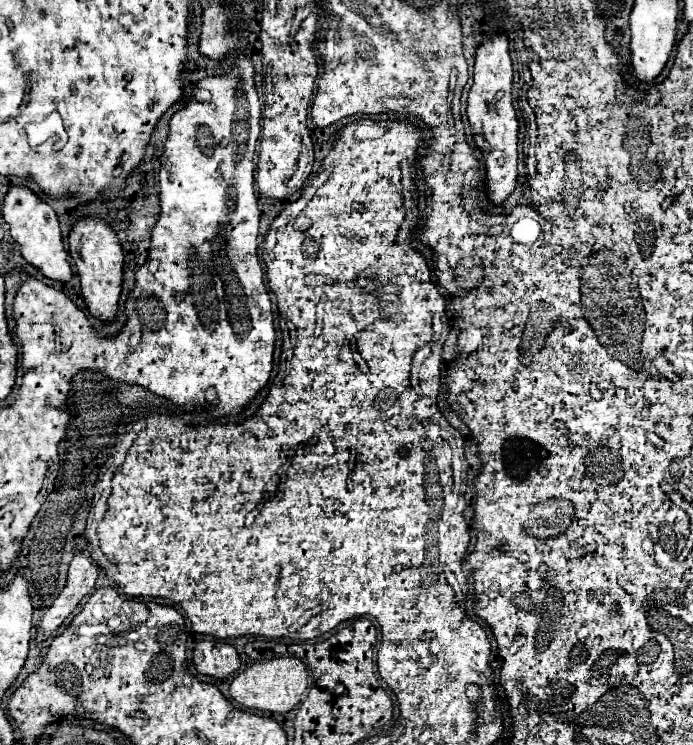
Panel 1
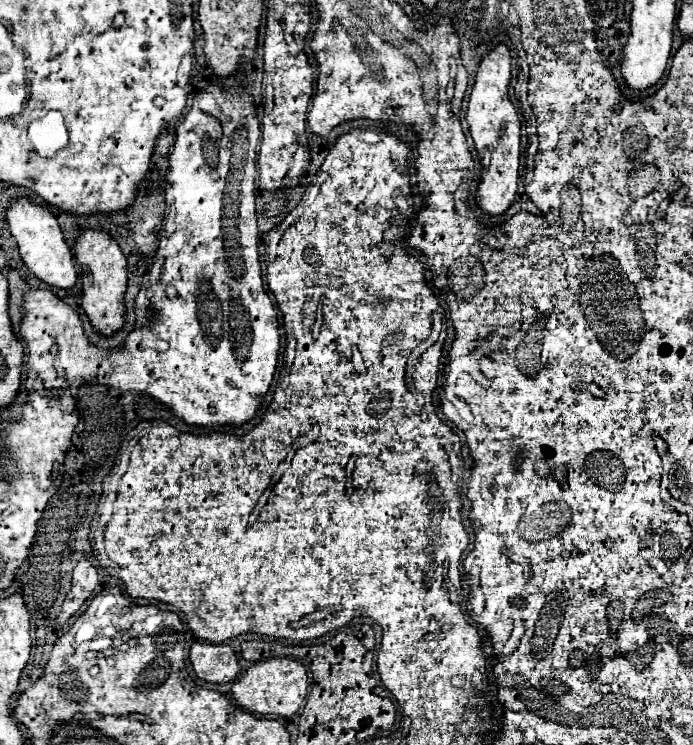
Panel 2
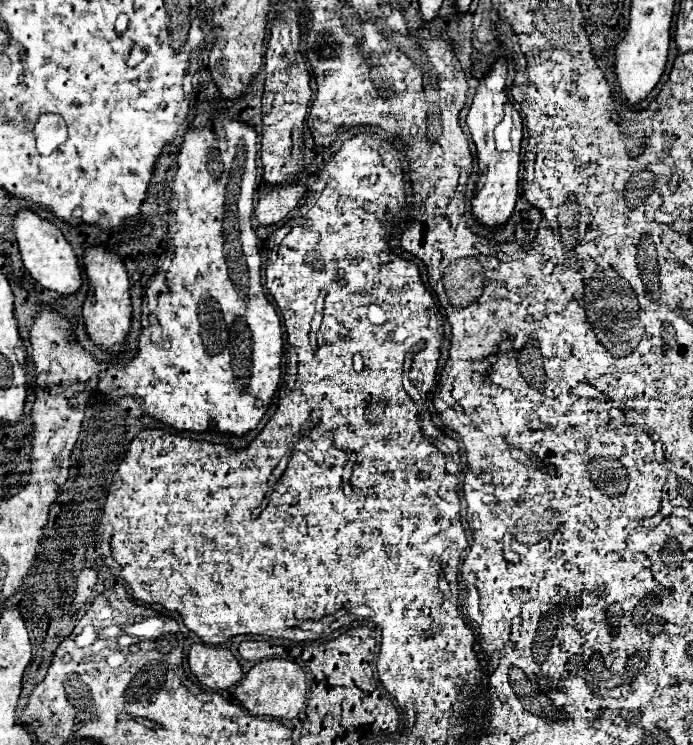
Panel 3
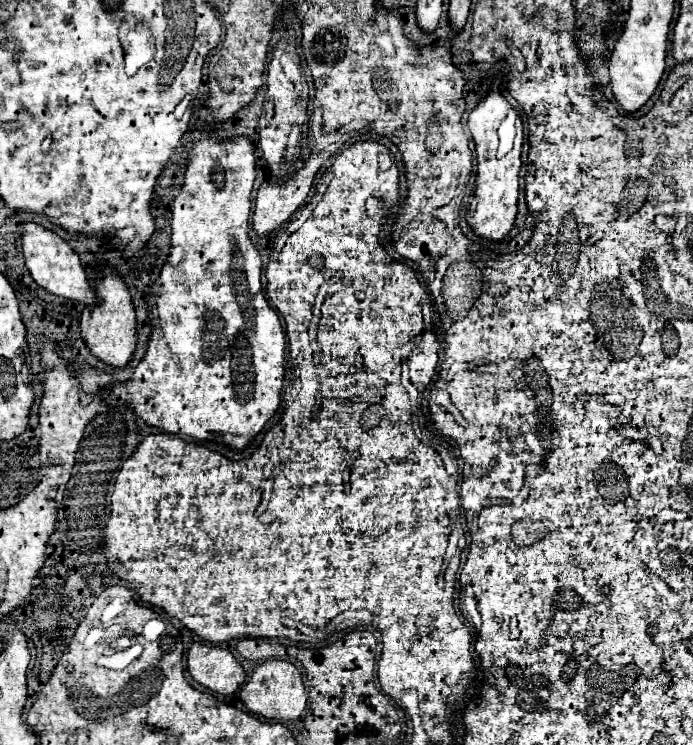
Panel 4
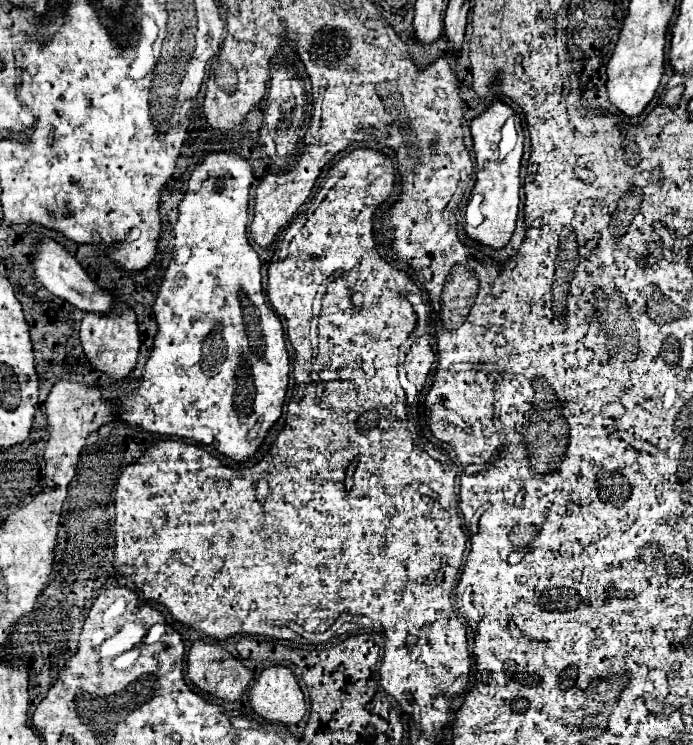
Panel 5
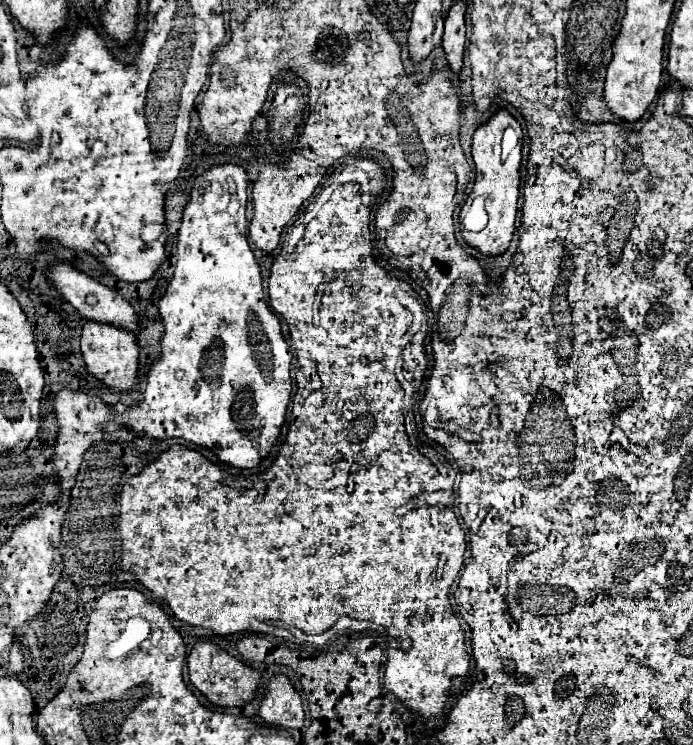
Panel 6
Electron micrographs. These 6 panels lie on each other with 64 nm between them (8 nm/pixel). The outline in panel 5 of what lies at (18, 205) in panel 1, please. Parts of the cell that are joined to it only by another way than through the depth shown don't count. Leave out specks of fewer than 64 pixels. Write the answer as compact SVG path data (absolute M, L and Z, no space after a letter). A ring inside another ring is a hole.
M44 238L42 242L36 244L36 254L32 258L32 266L36 272L36 278L40 280L40 284L44 288L48 288L54 296L70 302L72 306L76 306L82 312L100 312L100 314L110 314L112 306L114 306L114 298L112 294L108 294L106 290L102 290L84 270L82 266L76 262L76 258L66 252L58 242Z

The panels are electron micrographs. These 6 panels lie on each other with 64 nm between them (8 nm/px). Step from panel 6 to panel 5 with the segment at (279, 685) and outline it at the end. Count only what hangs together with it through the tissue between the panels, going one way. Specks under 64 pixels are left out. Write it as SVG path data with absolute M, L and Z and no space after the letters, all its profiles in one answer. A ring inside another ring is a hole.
M260 674L250 686L248 698L258 716L268 722L298 724L306 714L304 694L294 674Z

